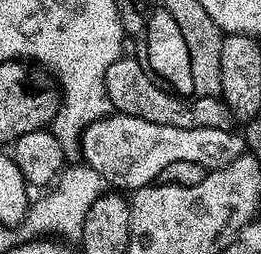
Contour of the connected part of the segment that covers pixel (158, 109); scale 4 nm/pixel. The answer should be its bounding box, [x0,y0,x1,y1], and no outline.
[106,54,234,130]

